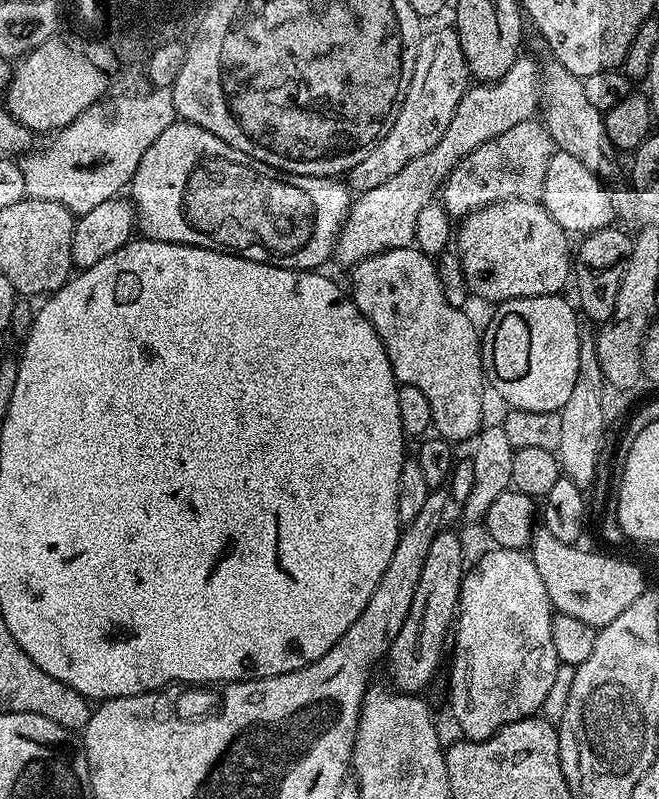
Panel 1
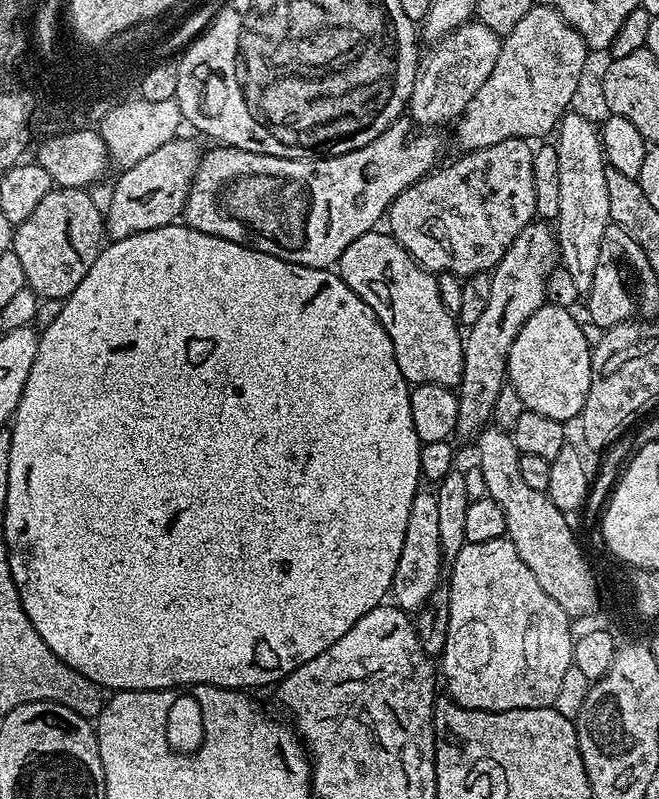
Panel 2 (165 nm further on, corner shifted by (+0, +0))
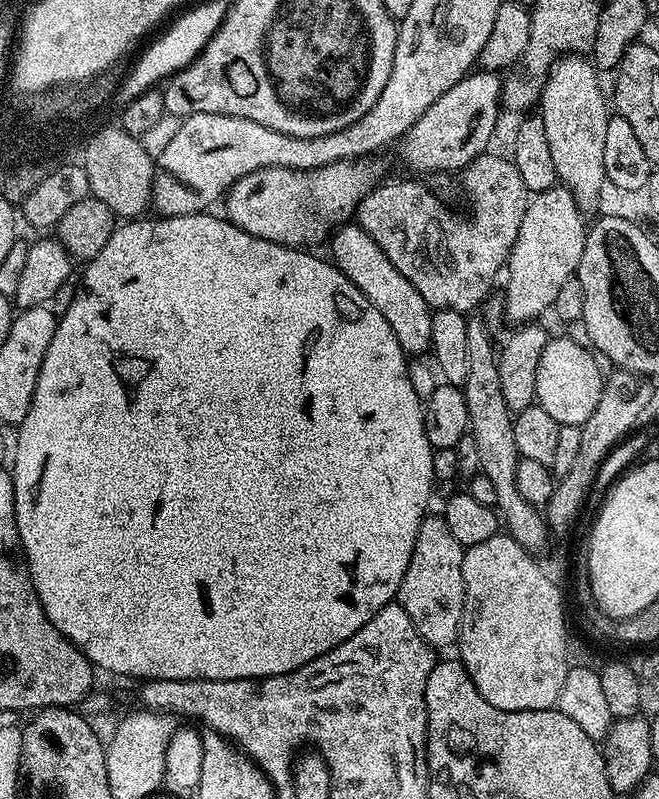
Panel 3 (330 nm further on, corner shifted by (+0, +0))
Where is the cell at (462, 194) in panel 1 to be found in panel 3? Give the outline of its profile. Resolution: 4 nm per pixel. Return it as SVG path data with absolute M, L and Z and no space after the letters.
M485 154L474 158L462 169L462 176L464 192L472 207L469 220L451 212L426 185L416 180L381 183L365 194L354 216L360 228L378 242L382 254L410 278L410 286L426 298L429 308L449 308L468 314L481 307L492 288L492 279L499 272L501 275L507 265L530 194L526 182L522 182L522 174L505 157L503 160Z

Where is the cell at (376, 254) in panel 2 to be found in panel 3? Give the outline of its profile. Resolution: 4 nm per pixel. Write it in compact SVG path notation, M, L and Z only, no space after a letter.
M341 223L331 233L331 244L331 259L336 267L350 278L350 282L354 282L354 286L358 286L358 290L362 290L364 297L380 311L382 318L390 322L402 350L412 358L419 352L427 353L432 347L430 322L433 309L428 307L426 298L422 298L422 294L418 294L418 290L410 286L410 278L402 275L394 266L394 262L390 262L386 254L382 254L378 242L374 242L374 238L370 238L370 234L366 234L366 230L362 230L359 223Z

